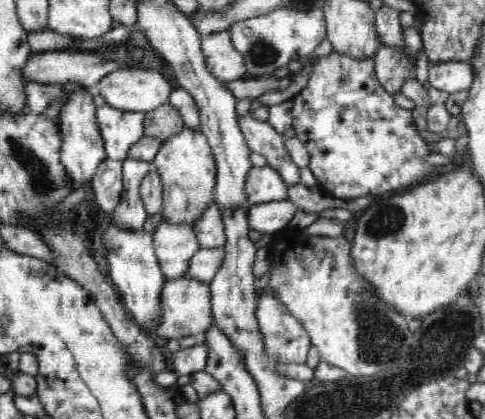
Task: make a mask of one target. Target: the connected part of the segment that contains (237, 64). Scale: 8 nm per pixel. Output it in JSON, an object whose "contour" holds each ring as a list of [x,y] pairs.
{"contour":[[[229,31],[203,35],[201,49],[206,66],[220,82],[242,79],[246,74],[244,57],[234,48]]]}

